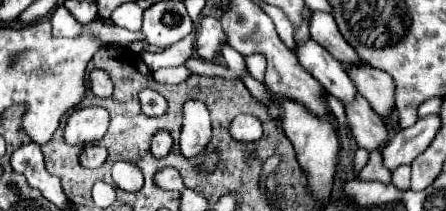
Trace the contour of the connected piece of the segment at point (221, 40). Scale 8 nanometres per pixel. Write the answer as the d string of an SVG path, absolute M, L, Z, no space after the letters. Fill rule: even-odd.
M204 16L200 22L198 38L196 38L196 54L204 60L214 60L222 54L222 46L228 44L228 36L218 18Z

